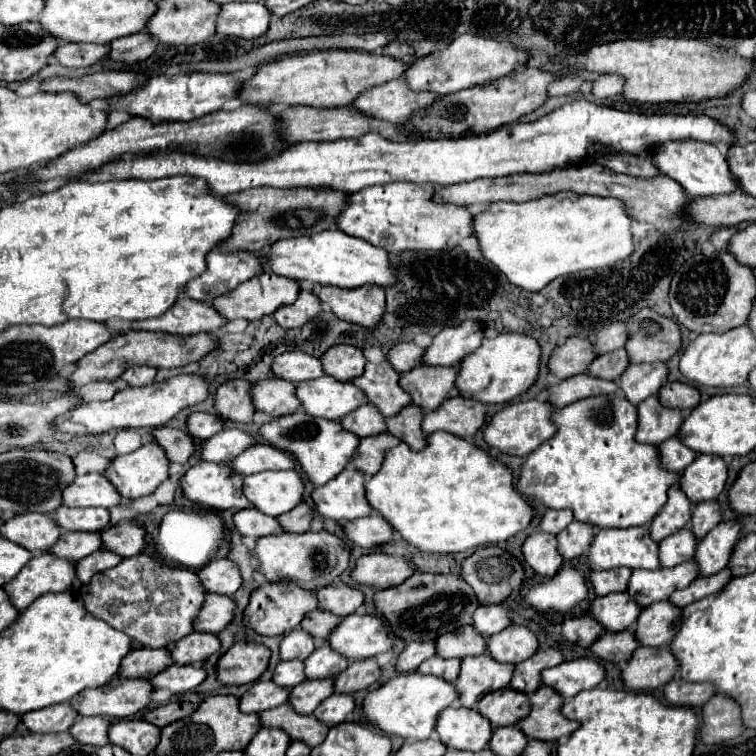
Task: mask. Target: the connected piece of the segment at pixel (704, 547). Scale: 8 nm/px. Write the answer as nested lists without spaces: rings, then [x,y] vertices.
[[[728,520],[712,528],[708,536],[700,540],[694,560],[698,562],[702,576],[716,574],[728,566],[730,554],[736,542],[740,540],[740,532],[742,532],[742,524],[738,524],[738,520]]]

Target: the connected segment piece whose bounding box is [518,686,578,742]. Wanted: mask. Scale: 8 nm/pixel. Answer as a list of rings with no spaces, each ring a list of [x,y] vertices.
[[[550,686],[538,688],[530,696],[530,702],[532,702],[530,716],[518,722],[518,726],[528,738],[556,742],[562,736],[564,738],[570,736],[578,728],[576,720],[568,720],[566,716],[562,716],[560,708],[564,700],[558,692],[554,692],[554,688]]]

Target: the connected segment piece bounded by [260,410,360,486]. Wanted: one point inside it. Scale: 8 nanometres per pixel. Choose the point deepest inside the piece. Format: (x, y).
(323, 448)

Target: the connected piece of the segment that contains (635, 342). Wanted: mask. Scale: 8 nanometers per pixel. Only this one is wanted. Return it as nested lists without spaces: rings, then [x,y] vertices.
[[[650,308],[628,318],[630,340],[626,344],[632,362],[668,362],[678,348],[678,324]]]

